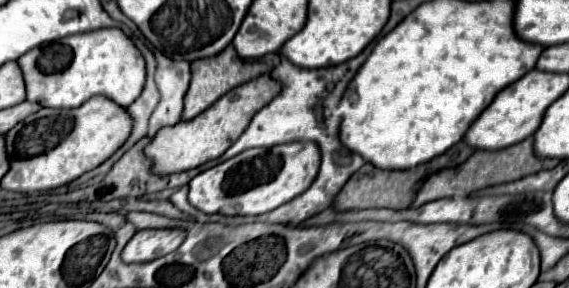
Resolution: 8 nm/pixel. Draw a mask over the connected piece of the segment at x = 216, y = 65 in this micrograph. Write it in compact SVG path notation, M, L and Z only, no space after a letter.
M226 46L220 54L212 56L212 58L200 58L196 62L192 62L192 82L188 88L188 94L184 98L184 114L182 120L192 120L194 116L198 116L202 110L206 110L208 106L212 106L222 94L226 94L228 90L232 90L234 86L240 86L260 74L270 72L274 66L274 56L264 56L260 60L242 60L234 46Z

